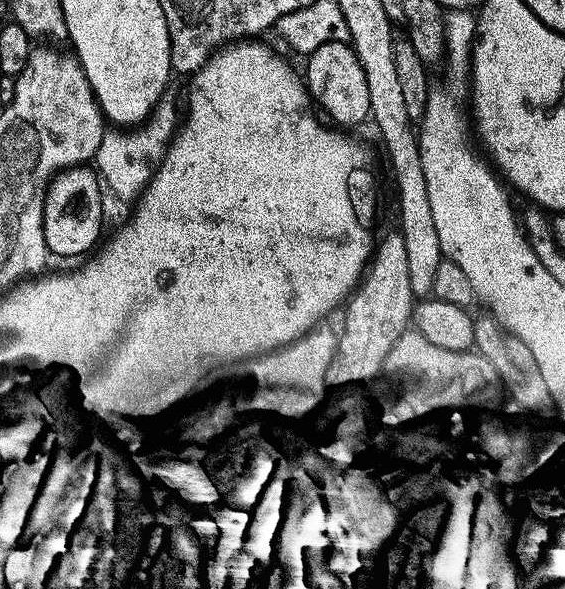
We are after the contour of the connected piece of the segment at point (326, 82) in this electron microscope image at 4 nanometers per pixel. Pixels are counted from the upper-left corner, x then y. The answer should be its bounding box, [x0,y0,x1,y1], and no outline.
[304,41,370,126]

